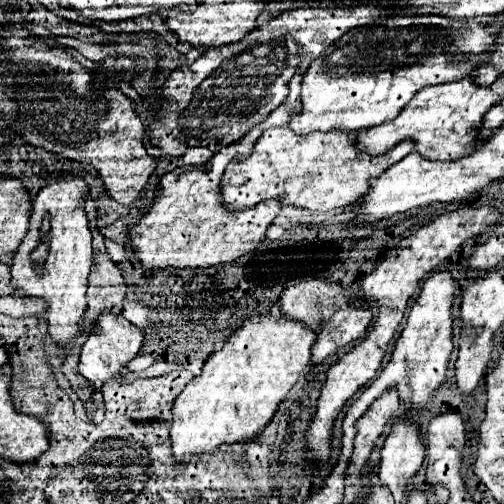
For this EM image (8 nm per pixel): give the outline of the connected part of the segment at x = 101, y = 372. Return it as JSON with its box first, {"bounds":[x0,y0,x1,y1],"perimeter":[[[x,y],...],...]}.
{"bounds":[78,311,144,383],"perimeter":[[[104,311],[94,323],[88,335],[88,343],[82,345],[78,369],[90,383],[104,383],[108,379],[116,379],[122,367],[138,355],[142,341],[144,341],[142,329],[132,325],[128,319],[124,319],[124,315],[114,315]]]}

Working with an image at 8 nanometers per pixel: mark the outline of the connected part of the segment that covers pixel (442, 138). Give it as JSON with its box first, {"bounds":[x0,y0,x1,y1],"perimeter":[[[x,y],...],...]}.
{"bounds":[356,77,494,161],"perimeter":[[[470,77],[456,83],[444,83],[434,87],[424,87],[412,97],[412,101],[402,109],[402,113],[376,127],[368,127],[356,133],[356,149],[370,155],[382,155],[394,149],[404,139],[412,139],[416,151],[426,159],[452,161],[464,157],[478,149],[476,127],[480,125],[484,113],[494,105],[494,91],[490,87],[472,85]]]}

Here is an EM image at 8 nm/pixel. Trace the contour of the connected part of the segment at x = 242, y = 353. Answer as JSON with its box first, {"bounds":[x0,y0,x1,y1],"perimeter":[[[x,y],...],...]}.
{"bounds":[170,315,316,459],"perimeter":[[[252,315],[244,321],[236,333],[228,337],[224,347],[208,357],[202,367],[202,373],[194,377],[192,383],[184,387],[184,391],[174,401],[174,423],[170,429],[172,451],[176,459],[184,459],[192,453],[218,449],[220,443],[238,443],[252,439],[264,425],[272,419],[276,407],[282,403],[286,393],[298,381],[302,369],[310,363],[310,347],[316,341],[316,331],[306,327],[304,323],[280,315]]]}

